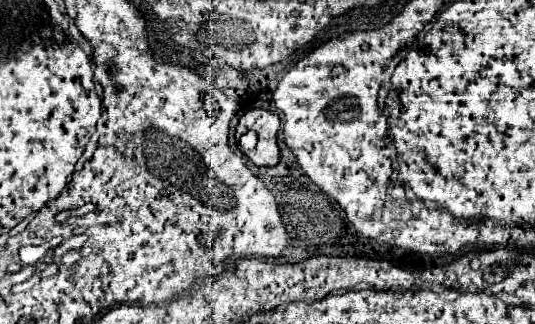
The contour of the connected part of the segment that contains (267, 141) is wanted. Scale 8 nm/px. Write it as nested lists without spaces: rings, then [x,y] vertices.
[[[253,108],[247,110],[237,124],[237,138],[241,138],[245,132],[257,132],[257,146],[253,150],[247,150],[245,156],[257,164],[257,166],[277,166],[281,152],[277,146],[277,130],[279,130],[279,116],[263,110]]]

